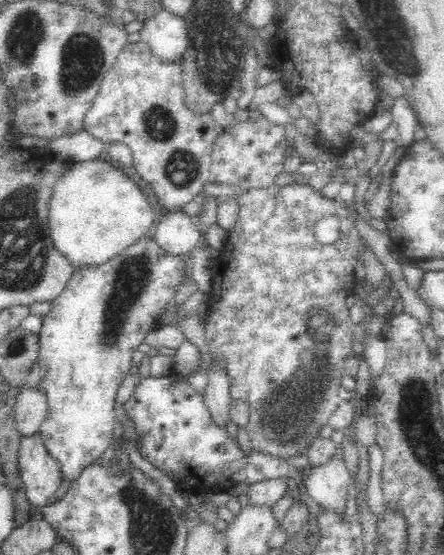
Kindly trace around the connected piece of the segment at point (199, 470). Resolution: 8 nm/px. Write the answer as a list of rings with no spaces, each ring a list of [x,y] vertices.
[[[172,377],[138,379],[130,399],[123,405],[126,415],[134,423],[136,432],[136,443],[140,450],[140,456],[149,461],[152,466],[163,477],[174,479],[179,484],[179,490],[189,494],[200,493],[215,495],[222,490],[229,491],[235,486],[248,486],[264,479],[274,477],[289,477],[291,483],[302,477],[300,469],[295,469],[282,457],[270,453],[261,453],[254,449],[244,451],[244,447],[228,433],[226,425],[220,426],[212,418],[210,411],[203,401],[203,394],[200,394],[190,386],[189,378],[182,379],[181,387],[174,387]]]

